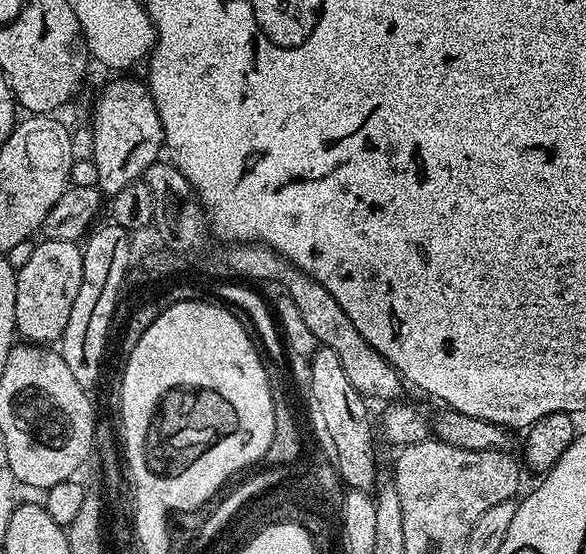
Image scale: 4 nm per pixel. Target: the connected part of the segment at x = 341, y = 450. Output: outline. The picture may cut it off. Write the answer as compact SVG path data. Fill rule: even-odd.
M319 346L309 363L309 374L313 378L313 404L317 421L323 425L323 432L331 441L331 453L337 456L337 472L344 487L371 492L376 489L375 446L371 443L371 418L367 415L364 395L349 384L337 352L328 346Z

